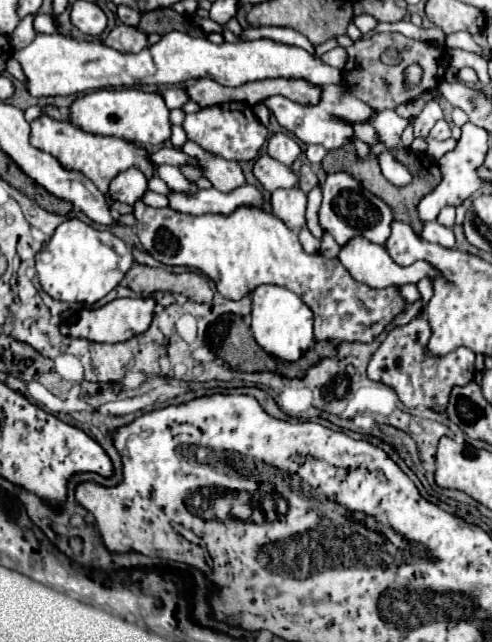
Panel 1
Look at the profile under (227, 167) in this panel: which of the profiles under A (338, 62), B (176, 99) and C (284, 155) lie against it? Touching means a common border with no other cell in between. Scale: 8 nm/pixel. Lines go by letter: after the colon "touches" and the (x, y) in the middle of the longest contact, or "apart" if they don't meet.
A: apart
B: apart
C: apart

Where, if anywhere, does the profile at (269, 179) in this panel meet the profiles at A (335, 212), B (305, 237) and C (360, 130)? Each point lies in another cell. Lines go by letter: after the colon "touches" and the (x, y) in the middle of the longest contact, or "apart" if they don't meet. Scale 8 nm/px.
A: apart
B: apart
C: apart

